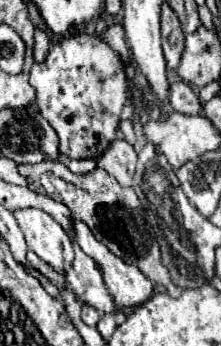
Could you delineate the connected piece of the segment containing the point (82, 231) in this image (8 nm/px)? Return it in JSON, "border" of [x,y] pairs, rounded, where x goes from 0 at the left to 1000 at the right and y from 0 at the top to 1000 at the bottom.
{"border":[[[326,630],[326,659],[335,659],[335,676],[344,676],[344,699],[353,699],[353,711],[362,711],[407,746],[425,746],[434,763],[452,769],[452,780],[462,780],[462,792],[471,792],[480,838],[489,838],[489,850],[507,855],[525,890],[624,884],[624,879],[661,873],[661,867],[688,855],[688,844],[697,844],[688,815],[679,815],[679,809],[670,809],[670,803],[661,803],[615,769],[570,763],[570,757],[552,757],[534,740],[516,740],[516,734],[507,734],[462,699],[443,699],[443,694],[425,688],[425,676],[398,665],[398,653],[380,653],[380,642]]]}

